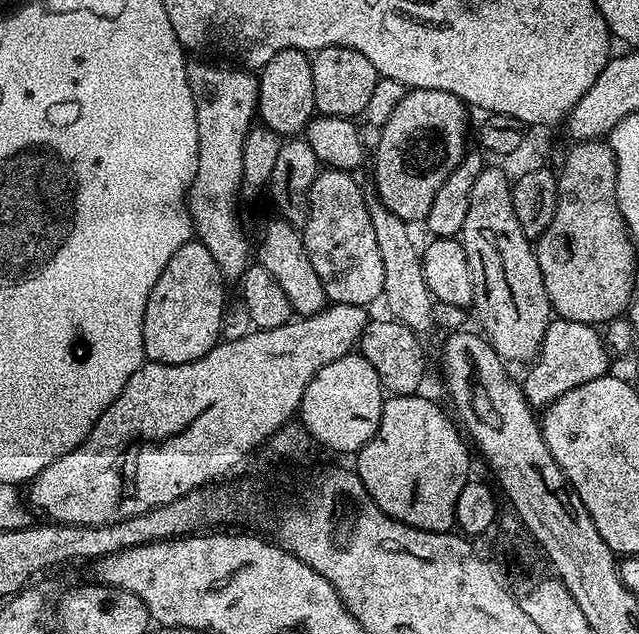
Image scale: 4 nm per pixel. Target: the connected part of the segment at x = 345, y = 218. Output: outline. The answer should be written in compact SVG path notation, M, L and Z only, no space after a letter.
M337 168L317 172L310 188L310 214L302 226L302 235L325 297L333 304L372 306L384 295L382 254L378 254L378 242L374 242L368 201L354 177L352 172L339 172Z

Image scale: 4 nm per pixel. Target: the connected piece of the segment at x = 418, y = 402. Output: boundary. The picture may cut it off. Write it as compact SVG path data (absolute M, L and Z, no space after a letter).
M424 394L388 396L384 402L382 418L376 435L370 437L354 456L356 460L354 471L366 486L373 502L386 515L393 516L398 522L409 524L418 530L453 531L458 494L462 494L462 486L466 486L470 479L470 473L468 473L469 445L461 429L454 423L453 417L449 416L434 401L427 400Z

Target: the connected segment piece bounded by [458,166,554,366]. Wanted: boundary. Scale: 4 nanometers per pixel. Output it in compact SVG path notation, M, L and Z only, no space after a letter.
M484 166L478 174L471 191L470 210L467 211L465 225L462 226L458 239L466 250L466 262L470 262L470 278L474 282L472 308L480 319L479 331L501 360L513 360L521 366L527 365L540 353L542 338L554 313L552 304L548 301L546 286L542 282L542 270L538 266L533 241L522 234L522 226L518 226L518 218L514 215L512 180L502 169Z

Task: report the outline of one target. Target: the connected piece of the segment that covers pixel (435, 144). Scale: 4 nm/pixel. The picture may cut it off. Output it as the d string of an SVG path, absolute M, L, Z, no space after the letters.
M413 88L405 91L402 102L394 114L379 129L380 141L376 144L376 188L374 194L390 210L409 222L423 221L433 205L434 196L446 178L462 162L468 147L468 112L464 101L446 90Z

